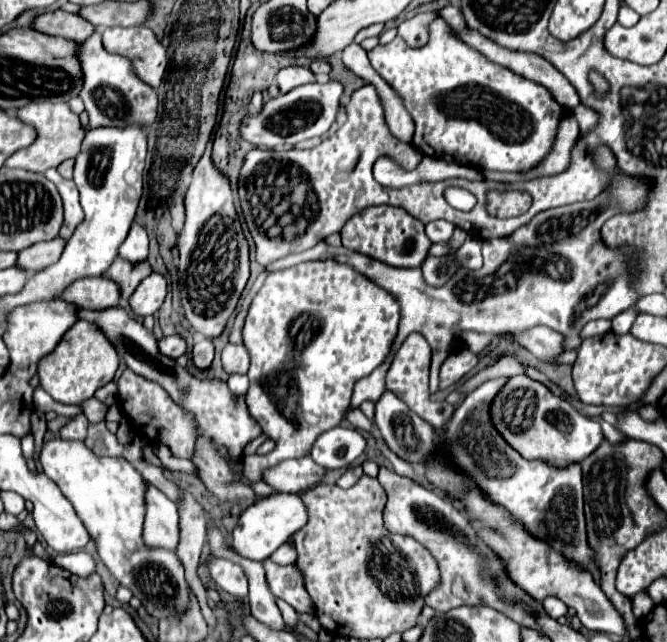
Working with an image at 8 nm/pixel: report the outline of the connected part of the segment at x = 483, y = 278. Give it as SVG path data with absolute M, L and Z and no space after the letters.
M573 203L573 205L565 205L565 207L557 207L557 209L547 209L543 213L537 213L537 217L533 217L527 225L521 225L515 233L511 233L511 237L499 237L499 239L487 239L483 241L483 267L477 271L459 267L451 279L441 285L441 287L433 287L427 285L423 281L421 268L398 268L391 265L385 265L381 261L375 261L367 255L361 255L357 251L349 251L345 247L331 247L325 241L321 241L319 245L297 253L297 255L289 255L283 257L279 261L273 261L271 265L265 267L265 271L275 271L275 269L283 269L283 267L291 267L297 265L301 261L325 261L325 259L335 259L339 263L345 263L349 267L353 267L357 273L361 273L363 277L367 277L369 281L373 281L375 285L379 285L381 289L385 289L387 293L391 293L401 307L401 321L399 321L399 331L393 339L391 352L386 361L365 379L361 379L355 385L353 397L351 397L351 409L357 409L363 401L373 401L377 403L381 399L381 395L385 393L385 375L390 368L392 360L399 350L401 343L405 341L405 337L413 331L421 333L427 343L431 345L433 351L433 359L431 359L431 379L429 379L429 391L435 393L437 385L439 385L439 367L441 363L447 359L447 355L451 353L451 349L459 347L457 341L457 333L459 331L479 331L479 333L517 333L535 325L547 325L551 329L555 329L557 333L563 335L563 351L575 351L579 349L581 343L573 343L573 337L577 337L581 333L581 329L585 327L587 321L591 319L613 319L617 313L629 309L631 305L637 303L637 293L629 287L631 283L631 275L627 271L627 259L621 251L607 251L607 247L601 243L599 237L599 213L603 213L603 209L599 209L599 205L595 203Z

